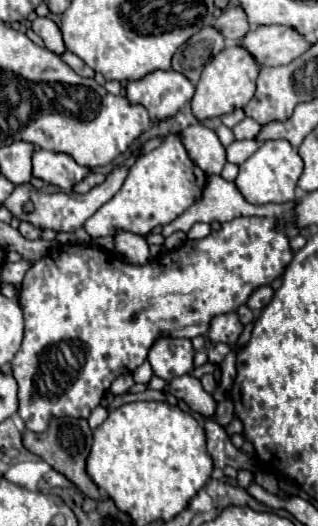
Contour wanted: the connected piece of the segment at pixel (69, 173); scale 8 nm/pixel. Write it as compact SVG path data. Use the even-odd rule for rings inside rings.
M35 150L31 162L35 178L41 178L45 184L53 184L63 190L71 190L73 184L81 182L89 174L89 168L75 164L75 160L67 154Z

